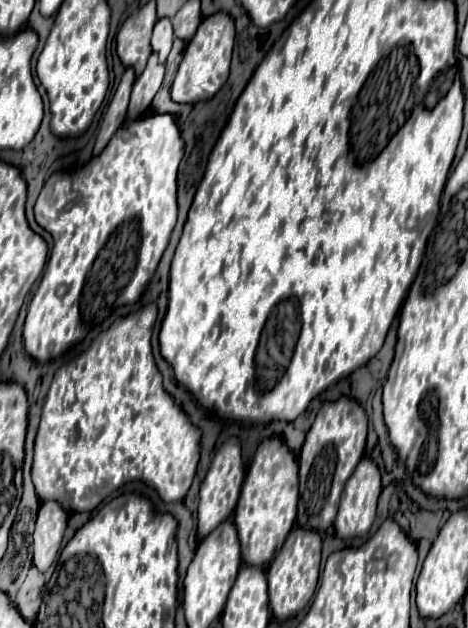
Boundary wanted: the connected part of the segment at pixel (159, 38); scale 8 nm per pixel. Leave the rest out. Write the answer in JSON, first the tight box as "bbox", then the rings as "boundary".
{"bbox":[151,18,173,64],"boundary":[[[163,18],[155,24],[151,46],[153,46],[153,52],[159,56],[159,62],[165,64],[165,60],[171,52],[171,46],[173,46],[173,26],[171,26],[169,18]]]}

